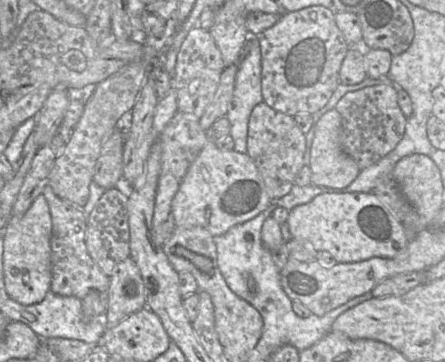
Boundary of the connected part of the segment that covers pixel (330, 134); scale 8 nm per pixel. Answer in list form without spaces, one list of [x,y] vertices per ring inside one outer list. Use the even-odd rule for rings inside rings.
[[[336,109],[316,124],[310,151],[311,182],[318,186],[344,188],[360,173],[357,163],[341,147],[342,118]]]

